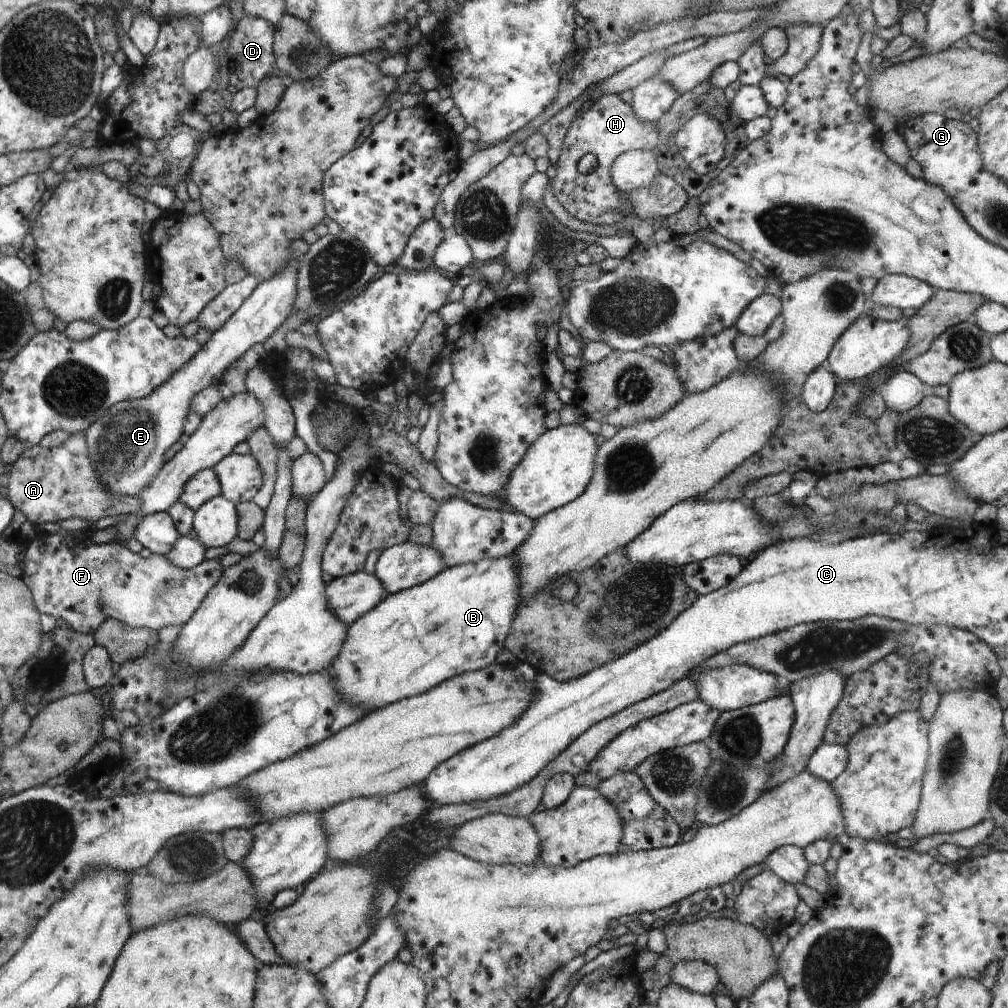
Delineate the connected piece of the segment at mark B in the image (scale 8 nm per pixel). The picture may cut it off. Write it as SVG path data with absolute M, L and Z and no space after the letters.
M516 556L502 557L499 559L486 559L480 562L466 563L448 567L439 572L430 581L423 582L422 585L413 586L411 589L401 590L399 593L387 595L375 606L370 612L363 614L354 624L347 628L347 638L343 642L342 652L328 666L328 672L331 678L335 680L335 691L349 703L359 705L367 709L379 709L386 705L402 701L405 698L415 697L419 694L426 693L435 686L442 685L444 681L448 681L459 674L467 671L475 671L483 669L488 665L493 665L496 661L498 652L504 648L504 638L511 632L511 624L514 621L515 614L518 612L519 604L522 602L522 586L521 586L521 565Z

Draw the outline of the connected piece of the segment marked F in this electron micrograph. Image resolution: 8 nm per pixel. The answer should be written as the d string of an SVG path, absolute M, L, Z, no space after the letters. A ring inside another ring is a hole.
M40 530L34 538L25 544L23 570L20 576L35 594L35 605L44 614L62 618L69 628L76 632L93 634L107 619L115 618L129 627L158 630L170 624L184 625L197 612L203 601L223 576L223 565L220 558L204 559L194 569L175 567L164 555L152 553L143 559L115 541L96 543L90 540L89 531L67 531L46 533Z

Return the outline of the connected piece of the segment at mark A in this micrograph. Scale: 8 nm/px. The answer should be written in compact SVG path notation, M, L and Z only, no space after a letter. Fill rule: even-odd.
M82 433L72 435L60 446L51 449L40 444L26 448L12 465L7 484L8 496L37 529L44 522L60 522L68 518L97 521L117 514L134 515L141 508L136 497L118 497L104 486L95 473Z

